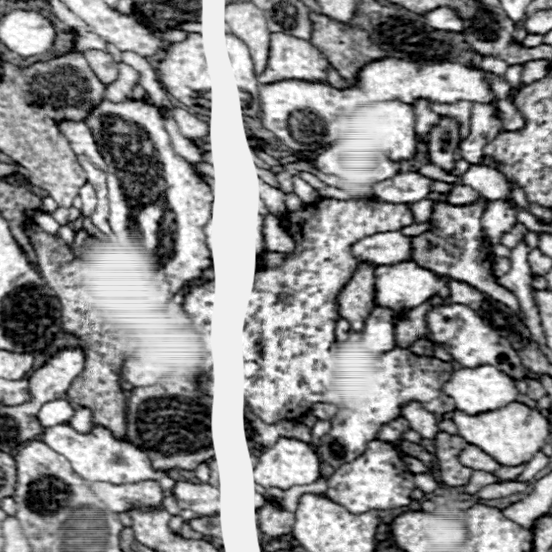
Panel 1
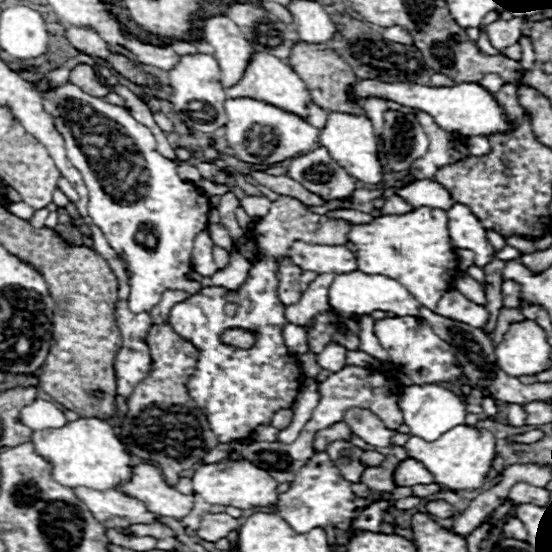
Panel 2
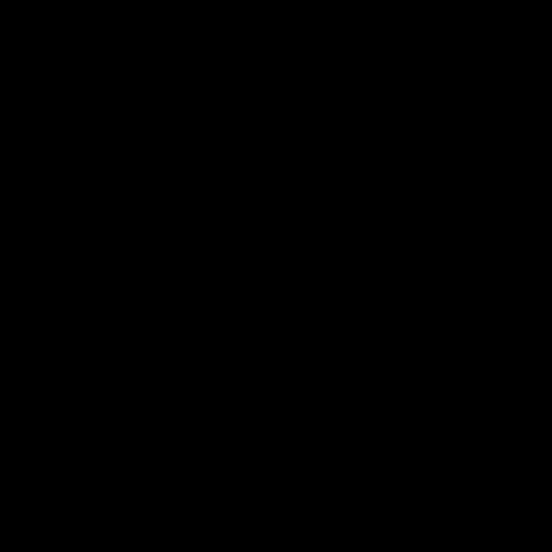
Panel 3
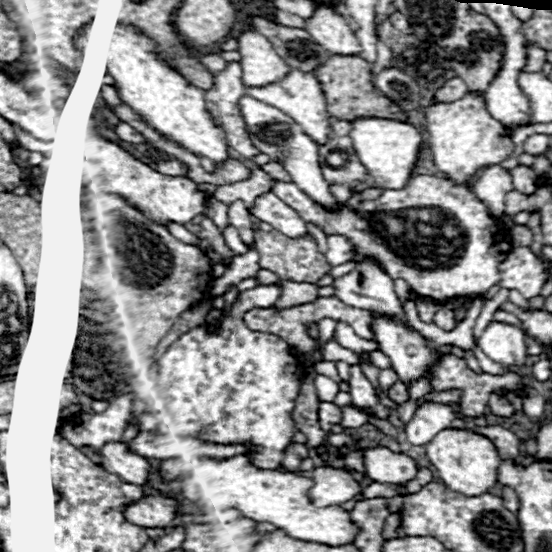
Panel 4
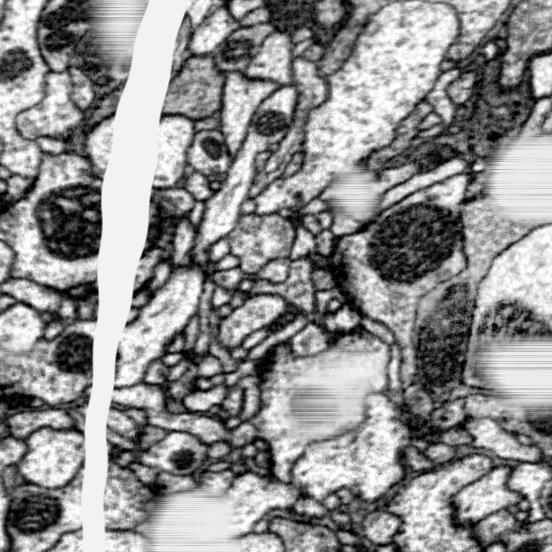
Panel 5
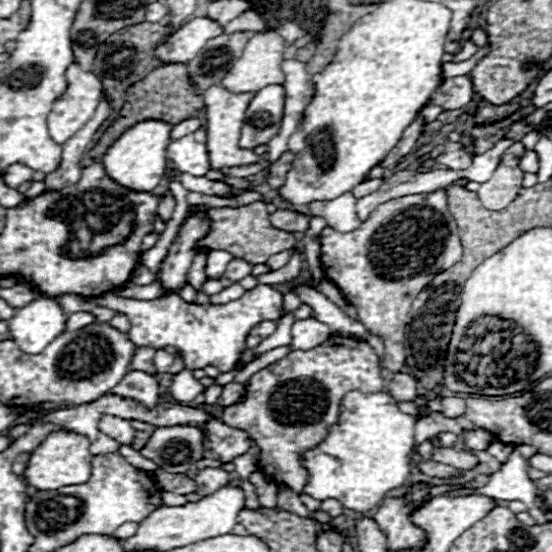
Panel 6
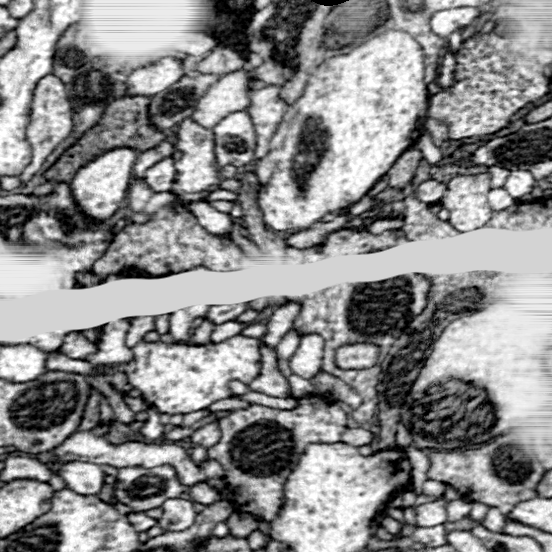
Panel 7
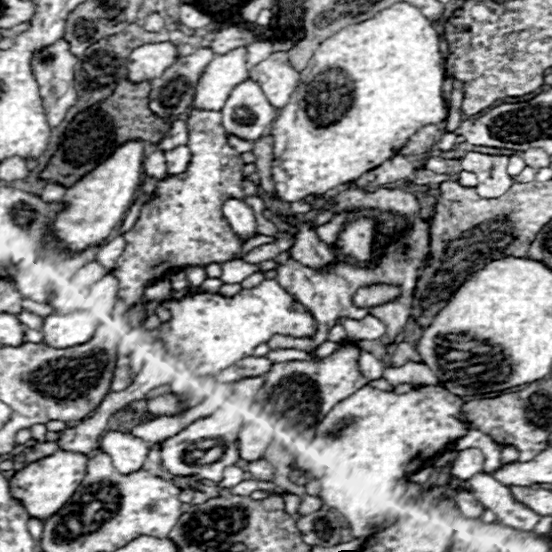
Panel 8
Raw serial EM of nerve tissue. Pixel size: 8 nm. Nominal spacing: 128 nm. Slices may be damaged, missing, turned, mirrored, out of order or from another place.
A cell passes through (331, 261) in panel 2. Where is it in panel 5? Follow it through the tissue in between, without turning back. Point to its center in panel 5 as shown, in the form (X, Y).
(392, 65)

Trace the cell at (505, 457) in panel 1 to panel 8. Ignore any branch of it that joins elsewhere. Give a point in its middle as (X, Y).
(44, 486)

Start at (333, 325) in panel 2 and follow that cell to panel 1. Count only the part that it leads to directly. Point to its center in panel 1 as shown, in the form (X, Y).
(409, 326)

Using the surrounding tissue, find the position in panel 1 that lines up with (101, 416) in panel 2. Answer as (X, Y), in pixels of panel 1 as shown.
(121, 414)

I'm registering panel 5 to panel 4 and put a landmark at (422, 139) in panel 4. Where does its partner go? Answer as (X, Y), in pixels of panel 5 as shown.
(101, 121)

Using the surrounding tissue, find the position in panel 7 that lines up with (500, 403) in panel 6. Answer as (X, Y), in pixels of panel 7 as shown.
(465, 454)

